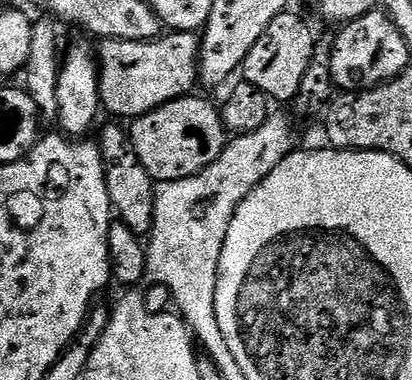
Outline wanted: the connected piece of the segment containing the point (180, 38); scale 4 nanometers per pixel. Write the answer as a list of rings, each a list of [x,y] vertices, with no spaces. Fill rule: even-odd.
[[[165,32],[160,38],[149,42],[139,40],[119,40],[107,38],[99,46],[99,69],[101,71],[101,105],[104,113],[114,114],[114,119],[132,120],[142,118],[147,112],[159,108],[176,98],[184,98],[194,93],[193,85],[199,82],[199,59],[201,44],[193,32]]]

